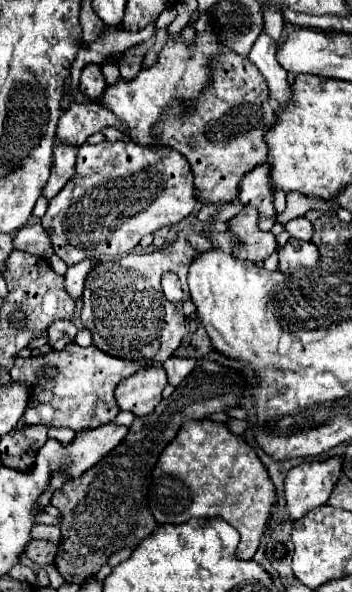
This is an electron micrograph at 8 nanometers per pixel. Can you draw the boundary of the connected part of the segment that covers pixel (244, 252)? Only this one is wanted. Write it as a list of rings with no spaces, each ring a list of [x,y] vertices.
[[[244,206],[234,218],[228,220],[228,232],[238,238],[234,256],[240,260],[262,262],[276,252],[276,238],[272,232],[258,228],[258,212],[252,206]]]

